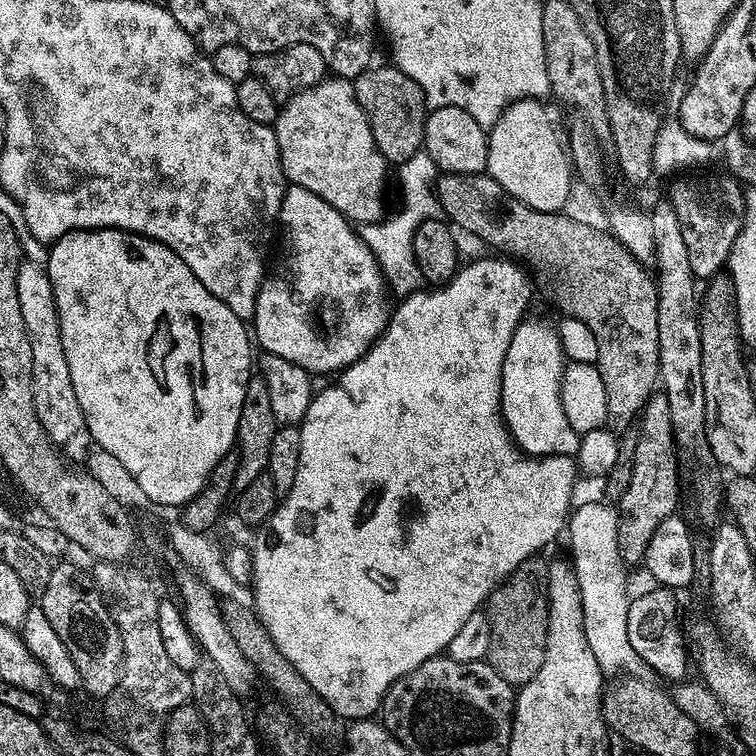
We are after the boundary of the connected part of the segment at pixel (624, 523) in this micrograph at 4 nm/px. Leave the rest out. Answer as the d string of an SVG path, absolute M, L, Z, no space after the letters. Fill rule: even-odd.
M664 391L654 392L645 402L644 411L638 417L639 424L640 436L635 441L633 474L626 481L626 487L619 493L618 499L619 546L628 566L639 565L643 561L646 545L654 535L654 530L658 530L658 525L677 511L682 500L680 463L673 453L676 439L670 422L670 402Z

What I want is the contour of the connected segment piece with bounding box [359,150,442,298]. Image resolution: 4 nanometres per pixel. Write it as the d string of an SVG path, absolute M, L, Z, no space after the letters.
M421 150L414 154L414 158L406 158L406 162L399 165L398 172L400 172L400 192L404 195L404 209L394 216L389 215L379 224L363 225L359 233L374 254L387 287L395 295L397 292L397 297L403 298L421 291L424 284L422 270L418 270L418 262L414 258L412 245L414 234L425 220L439 217L442 209L434 187L438 179L438 169L434 158L430 158L428 152Z

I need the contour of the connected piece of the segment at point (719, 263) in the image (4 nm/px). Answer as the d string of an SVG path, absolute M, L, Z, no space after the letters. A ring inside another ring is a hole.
M684 174L673 179L667 199L678 216L678 226L682 226L686 254L690 257L690 270L696 275L697 281L704 282L717 275L728 263L728 256L742 230L745 189L739 180L728 174L696 175L700 174Z

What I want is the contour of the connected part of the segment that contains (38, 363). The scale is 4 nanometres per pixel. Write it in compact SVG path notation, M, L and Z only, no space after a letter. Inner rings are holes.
M21 263L18 306L22 306L22 322L26 322L26 334L30 338L32 389L38 422L42 422L52 444L69 461L84 460L88 456L88 448L93 447L92 435L86 426L82 406L78 406L78 398L74 395L74 382L70 382L70 366L66 366L66 350L62 350L62 330L58 322L58 306L54 302L54 286L50 286L45 269Z

